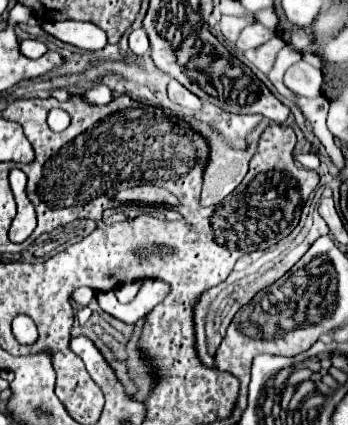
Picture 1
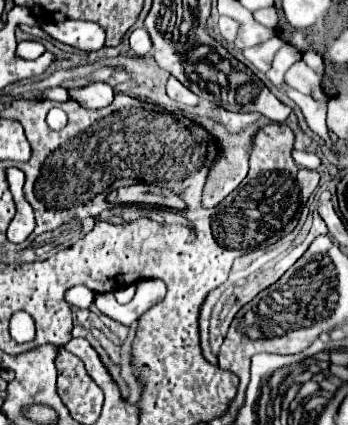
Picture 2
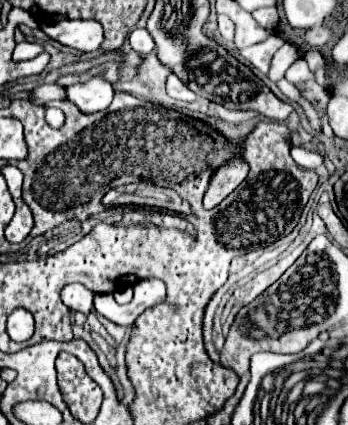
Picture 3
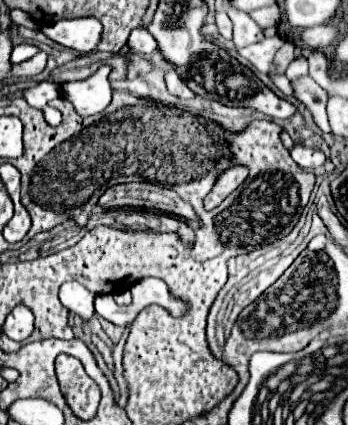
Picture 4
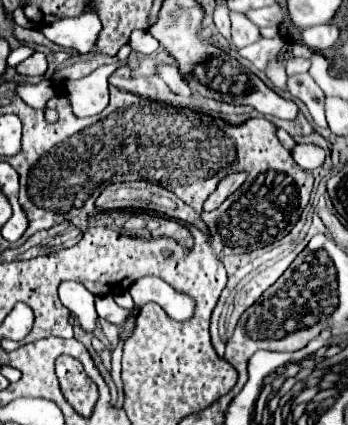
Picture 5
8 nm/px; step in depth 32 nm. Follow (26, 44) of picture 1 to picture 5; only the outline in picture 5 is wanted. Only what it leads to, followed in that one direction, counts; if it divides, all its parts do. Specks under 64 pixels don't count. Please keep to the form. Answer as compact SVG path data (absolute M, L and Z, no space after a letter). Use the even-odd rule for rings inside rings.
M20 46L20 48L16 48L16 50L10 52L10 56L8 56L8 68L18 66L22 60L26 60L26 58L32 56L32 54L34 54L34 50L28 48L28 46Z

